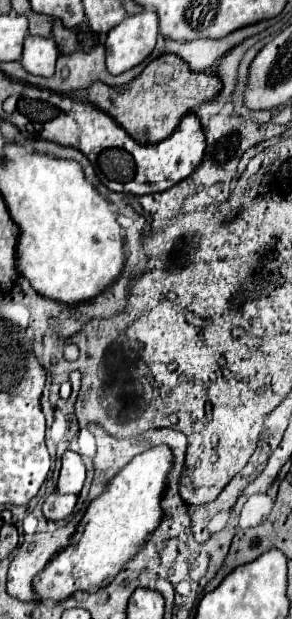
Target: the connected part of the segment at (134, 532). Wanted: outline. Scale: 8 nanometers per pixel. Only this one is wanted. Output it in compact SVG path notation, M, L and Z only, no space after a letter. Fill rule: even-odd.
M159 444L137 454L105 488L105 492L95 498L83 516L83 534L77 542L73 538L71 546L61 550L47 568L35 578L33 586L41 600L61 602L73 592L91 592L107 586L135 554L145 548L153 530L163 518L161 498L167 486L167 476L173 468L173 452L167 444Z

